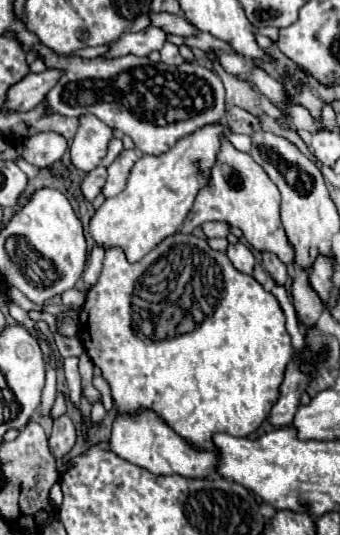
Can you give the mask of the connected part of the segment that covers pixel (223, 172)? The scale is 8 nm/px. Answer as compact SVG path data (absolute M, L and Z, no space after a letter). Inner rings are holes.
M221 138L221 150L217 154L217 162L211 170L211 180L207 188L199 190L195 204L189 216L183 222L183 232L189 234L193 228L201 226L209 220L227 222L239 228L245 240L259 252L273 252L285 266L293 266L295 262L295 248L291 246L280 218L281 196L277 186L271 178L249 158L249 154L235 150L227 138Z

